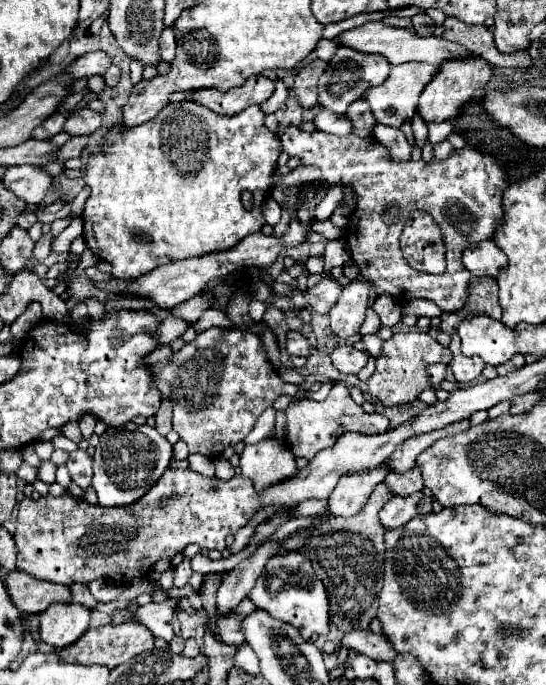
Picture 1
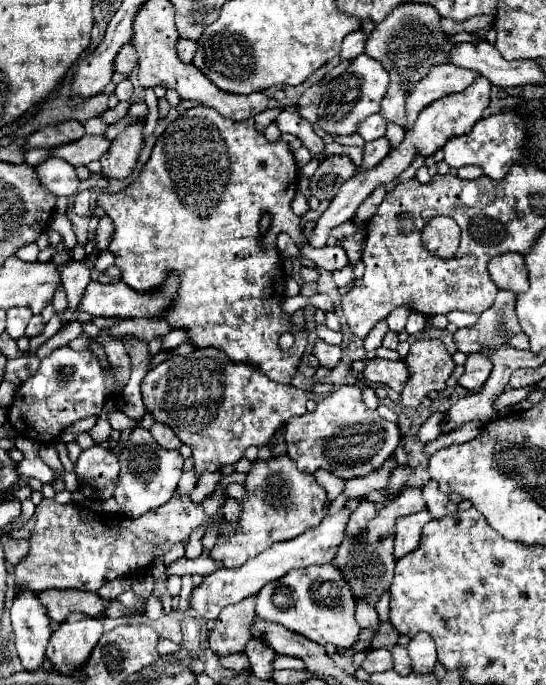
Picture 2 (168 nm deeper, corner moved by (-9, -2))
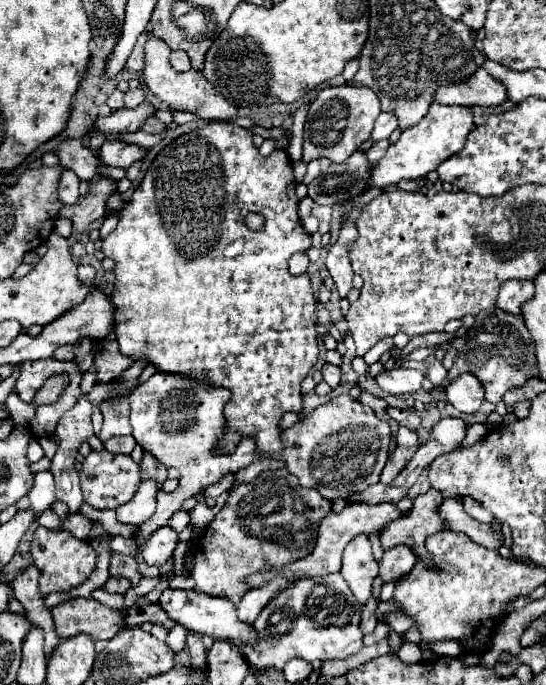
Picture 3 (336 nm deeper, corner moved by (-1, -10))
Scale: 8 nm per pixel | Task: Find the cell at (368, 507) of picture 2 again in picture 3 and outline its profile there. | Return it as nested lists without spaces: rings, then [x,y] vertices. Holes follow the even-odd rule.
[[[358,535],[348,543],[340,573],[348,581],[354,597],[364,605],[372,597],[372,581],[378,575],[378,563],[366,535]]]

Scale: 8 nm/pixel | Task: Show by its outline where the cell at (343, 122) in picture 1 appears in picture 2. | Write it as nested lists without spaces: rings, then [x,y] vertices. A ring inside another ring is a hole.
[[[370,115],[368,119],[364,119],[362,123],[358,123],[358,135],[364,139],[364,141],[374,141],[378,137],[382,137],[386,131],[386,121],[382,119],[382,115]]]

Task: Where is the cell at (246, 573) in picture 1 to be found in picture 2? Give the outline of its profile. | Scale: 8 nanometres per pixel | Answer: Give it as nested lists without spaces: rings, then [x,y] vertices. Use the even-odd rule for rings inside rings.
[[[256,595],[250,599],[242,599],[242,603],[224,607],[216,619],[216,627],[208,635],[210,649],[218,655],[242,653],[244,645],[250,641],[250,619],[254,619],[256,611]]]

